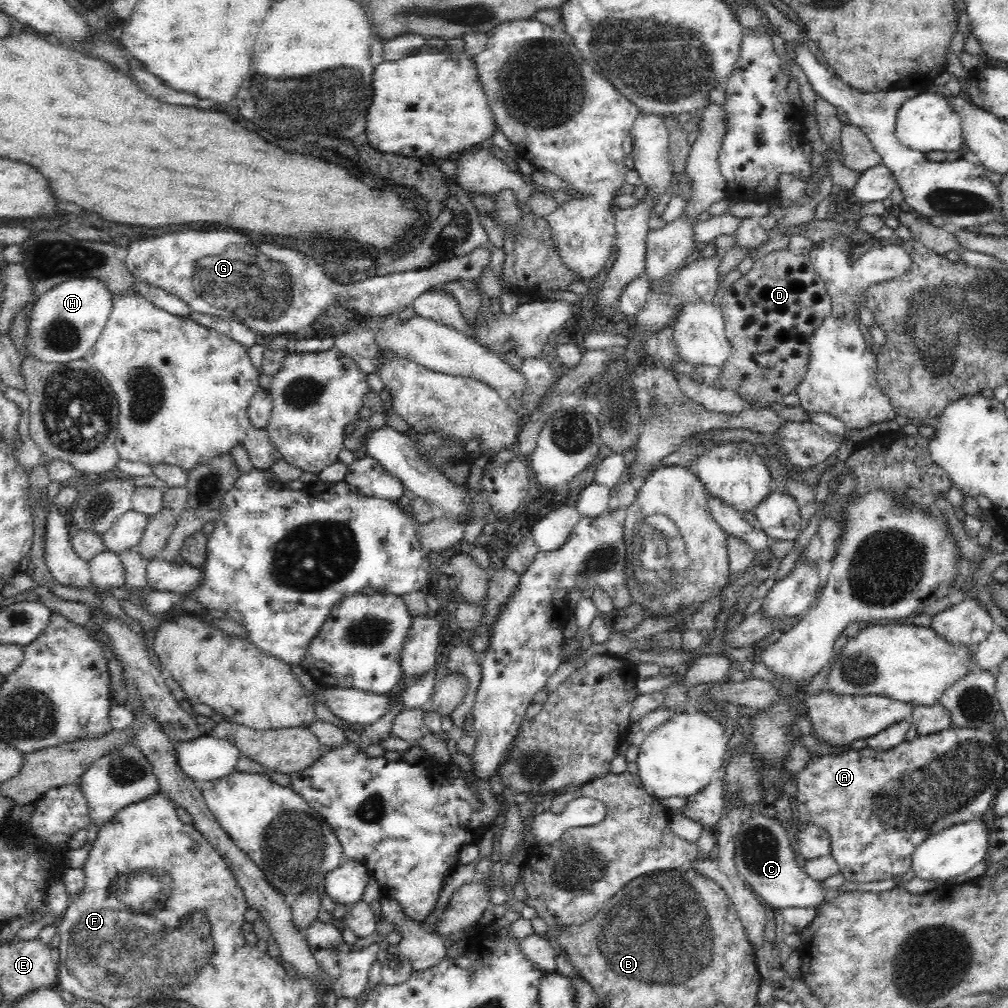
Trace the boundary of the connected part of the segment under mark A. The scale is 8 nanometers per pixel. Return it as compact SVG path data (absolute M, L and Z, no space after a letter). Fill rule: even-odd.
M951 726L946 731L938 734L916 737L912 742L902 742L894 749L888 750L872 750L860 749L858 756L856 752L846 752L842 756L812 756L812 760L806 764L806 767L798 773L798 810L800 810L800 820L802 822L813 822L829 834L831 841L831 856L838 863L840 873L844 875L848 882L874 882L874 880L890 880L894 875L907 874L911 868L911 858L917 846L922 844L929 836L934 836L956 826L958 823L965 823L970 819L985 818L989 815L989 809L995 795L999 792L998 784L1002 780L1004 774L1004 758L996 746L996 740L992 738L991 728L987 728L984 732L980 728L969 730L968 728L955 728Z

